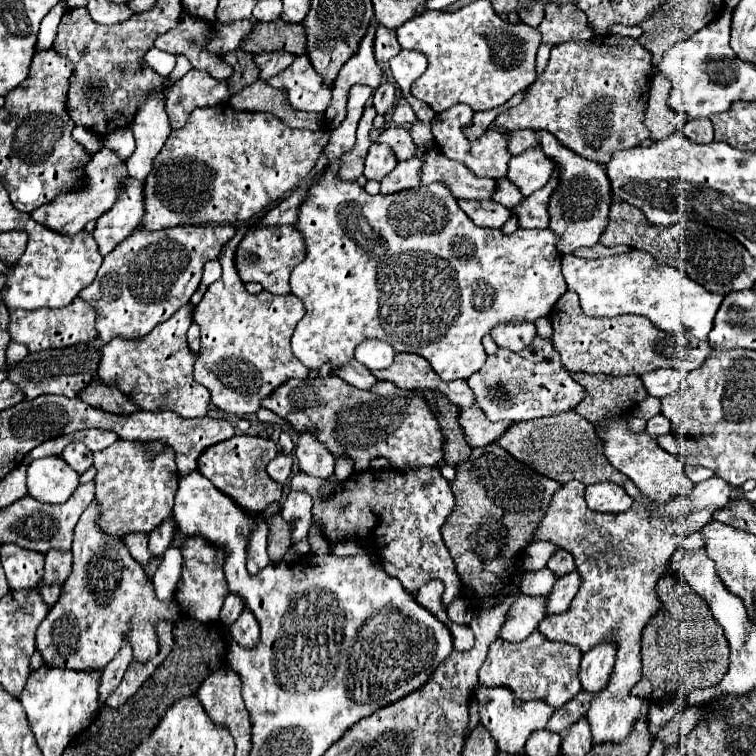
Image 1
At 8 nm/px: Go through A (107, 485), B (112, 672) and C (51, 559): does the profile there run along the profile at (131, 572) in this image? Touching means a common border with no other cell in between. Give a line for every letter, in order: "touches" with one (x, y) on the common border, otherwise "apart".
A: touches (100, 526)
B: touches (119, 649)
C: touches (71, 568)

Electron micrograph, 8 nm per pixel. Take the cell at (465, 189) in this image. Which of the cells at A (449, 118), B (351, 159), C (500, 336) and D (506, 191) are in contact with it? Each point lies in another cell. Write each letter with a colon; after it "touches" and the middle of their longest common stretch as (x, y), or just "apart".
A: touches (464, 165)
B: apart
C: apart
D: touches (495, 190)

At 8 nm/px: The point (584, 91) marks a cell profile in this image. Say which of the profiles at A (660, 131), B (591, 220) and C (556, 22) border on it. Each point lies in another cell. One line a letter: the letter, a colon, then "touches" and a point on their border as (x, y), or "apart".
A: touches (646, 106)
B: touches (568, 147)
C: touches (573, 40)

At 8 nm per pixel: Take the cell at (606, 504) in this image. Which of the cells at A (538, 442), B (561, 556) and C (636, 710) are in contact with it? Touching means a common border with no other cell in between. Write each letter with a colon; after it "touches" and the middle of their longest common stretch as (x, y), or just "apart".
A: touches (605, 481)
B: apart
C: touches (602, 512)

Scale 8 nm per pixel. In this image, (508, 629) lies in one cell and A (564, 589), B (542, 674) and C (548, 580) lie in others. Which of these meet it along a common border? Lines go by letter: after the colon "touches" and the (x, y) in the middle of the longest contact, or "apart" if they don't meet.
A: touches (545, 605)
B: touches (515, 642)
C: touches (533, 595)

